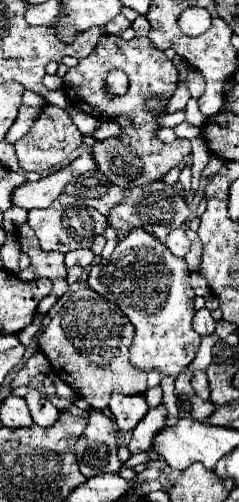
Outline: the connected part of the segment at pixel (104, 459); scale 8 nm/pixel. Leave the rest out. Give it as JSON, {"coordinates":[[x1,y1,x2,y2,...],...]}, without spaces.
{"coordinates":[[86,401,74,403,84,411,90,411,88,427,82,433,82,439,76,441,76,457,80,463,82,475,98,475,98,473,116,473,122,463,116,455,116,429,110,417,100,411,92,411]]}

